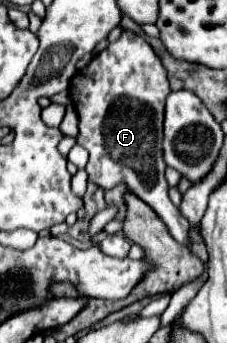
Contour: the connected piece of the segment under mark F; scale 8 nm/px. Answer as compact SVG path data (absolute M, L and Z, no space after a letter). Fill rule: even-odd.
M124 30L122 36L108 44L70 84L70 96L78 112L78 144L90 152L86 172L90 182L112 188L124 182L140 200L144 200L166 224L170 236L184 246L190 246L188 220L168 198L162 160L162 120L164 100L170 94L170 84L160 56L138 34Z

